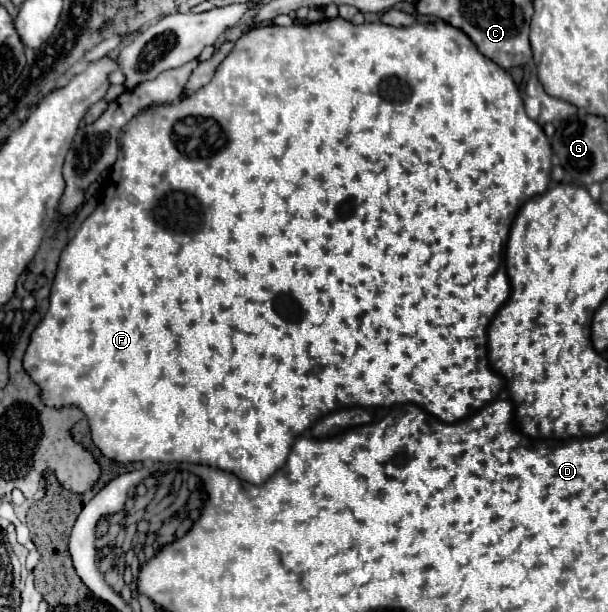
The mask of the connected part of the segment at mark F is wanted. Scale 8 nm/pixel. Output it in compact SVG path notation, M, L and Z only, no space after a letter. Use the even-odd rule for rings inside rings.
M332 18L332 20L320 20L316 24L306 26L256 26L244 32L230 56L218 66L214 78L202 86L198 92L182 98L178 104L166 104L166 106L148 106L144 112L134 116L122 130L120 138L120 152L118 160L110 174L110 184L104 192L102 202L96 206L96 210L82 222L72 242L62 250L56 278L50 292L50 306L46 316L40 320L40 324L34 328L28 344L28 352L24 354L24 370L32 378L32 382L40 388L40 398L46 406L52 408L64 408L64 406L76 406L84 412L88 418L88 424L92 428L92 440L100 448L100 452L116 462L142 462L142 460L154 460L154 462L192 462L192 464L206 464L218 470L232 472L244 482L250 484L262 484L282 464L286 464L288 452L294 444L294 440L304 434L318 418L340 410L348 406L394 406L394 404L416 404L428 414L436 416L442 422L458 422L476 410L484 408L488 402L492 402L502 386L504 380L496 372L488 372L488 344L486 344L486 328L498 308L508 300L510 296L510 282L506 276L506 264L504 264L504 252L506 240L510 236L510 228L514 222L514 216L526 204L530 198L540 196L548 190L550 184L550 170L552 170L552 152L550 144L546 140L546 134L538 122L528 118L524 110L524 102L520 98L520 92L512 80L512 76L492 62L490 58L482 56L476 48L476 44L458 28L436 20L434 24L412 24L408 28L394 28L382 22L364 22L360 26L344 20L344 18Z

